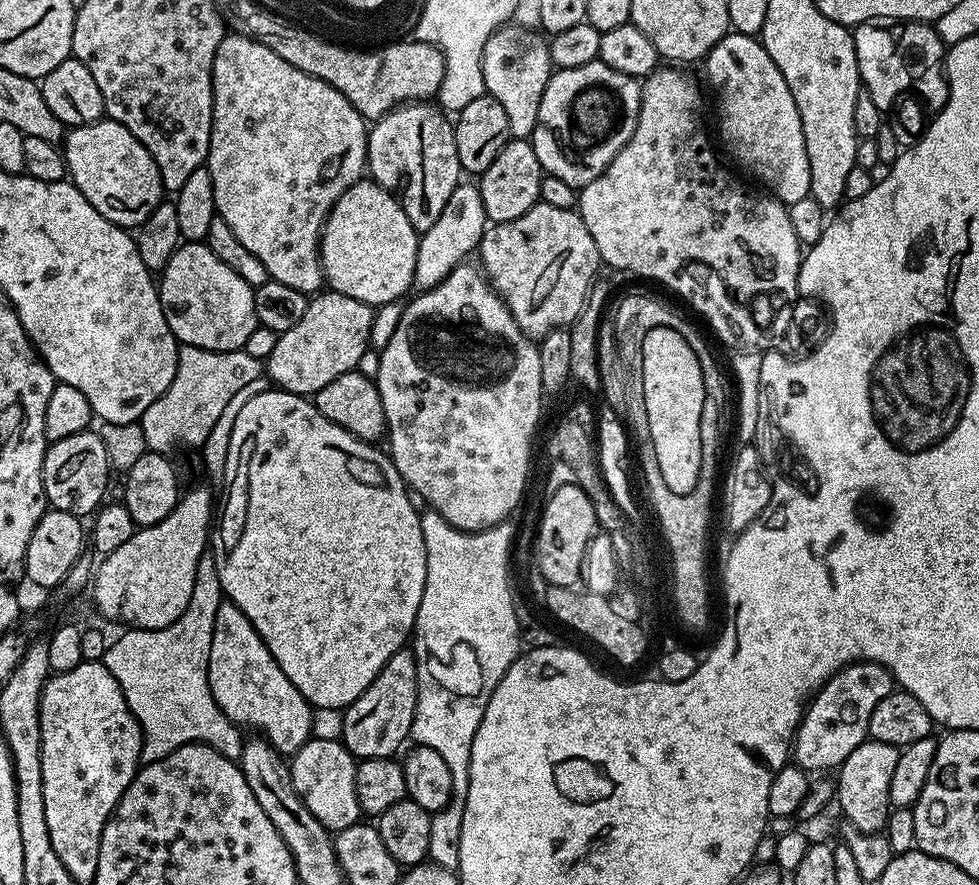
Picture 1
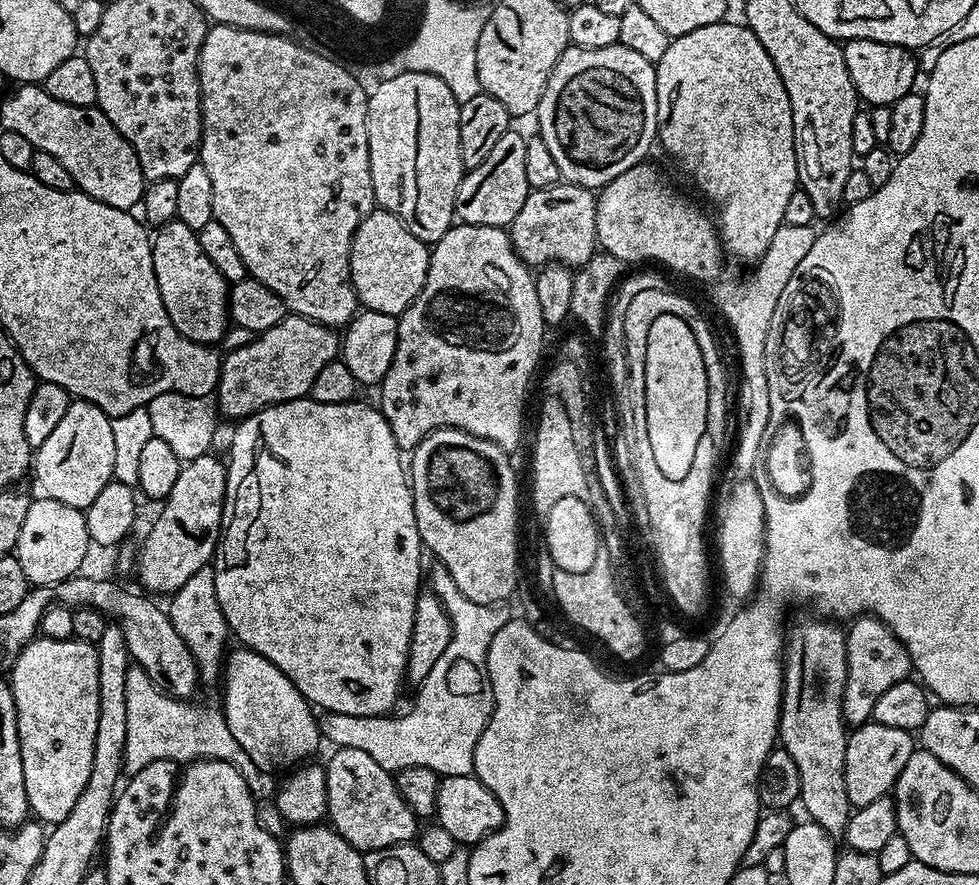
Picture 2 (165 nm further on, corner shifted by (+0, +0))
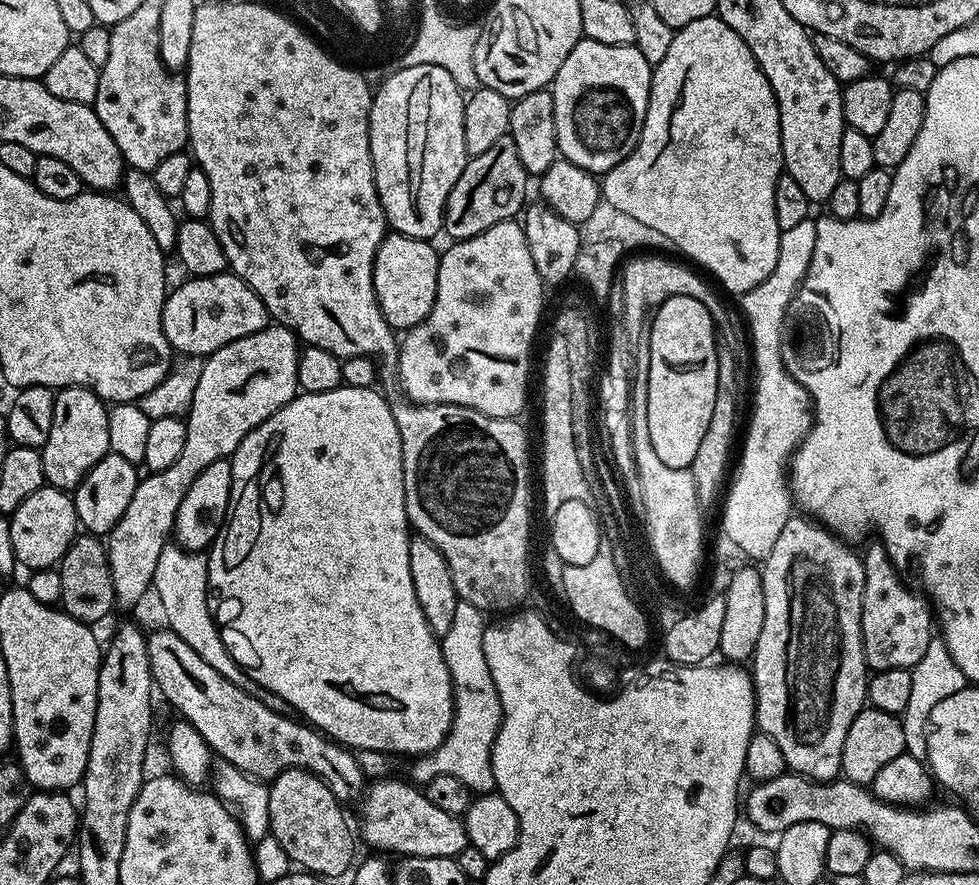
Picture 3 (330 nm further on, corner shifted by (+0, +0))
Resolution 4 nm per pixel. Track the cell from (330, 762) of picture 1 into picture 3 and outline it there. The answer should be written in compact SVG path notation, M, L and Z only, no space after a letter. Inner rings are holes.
M376 778L365 787L360 807L358 836L380 854L397 852L397 857L450 856L455 858L468 845L468 835L461 817L438 810L419 787L396 780Z

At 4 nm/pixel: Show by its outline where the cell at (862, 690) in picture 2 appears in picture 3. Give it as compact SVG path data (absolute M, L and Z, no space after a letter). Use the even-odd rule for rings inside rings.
M873 542L862 556L864 589L862 590L862 646L864 660L872 672L911 669L922 662L926 646L934 638L934 612L929 601L915 587L907 588L905 577L896 571L883 544Z

